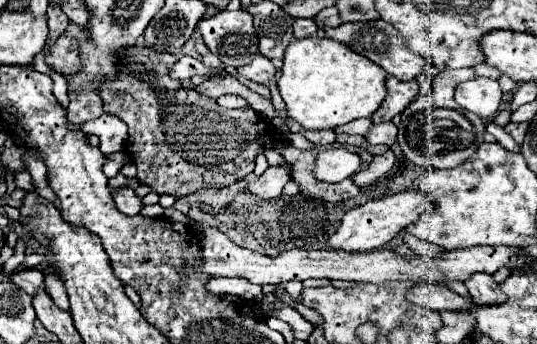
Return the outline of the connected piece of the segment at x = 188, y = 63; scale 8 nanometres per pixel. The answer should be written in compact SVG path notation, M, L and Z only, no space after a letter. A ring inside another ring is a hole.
M182 56L170 70L170 78L174 80L184 80L184 78L192 78L192 76L204 76L204 78L212 78L216 76L216 70L212 68L206 68L200 60L192 58L192 56Z

